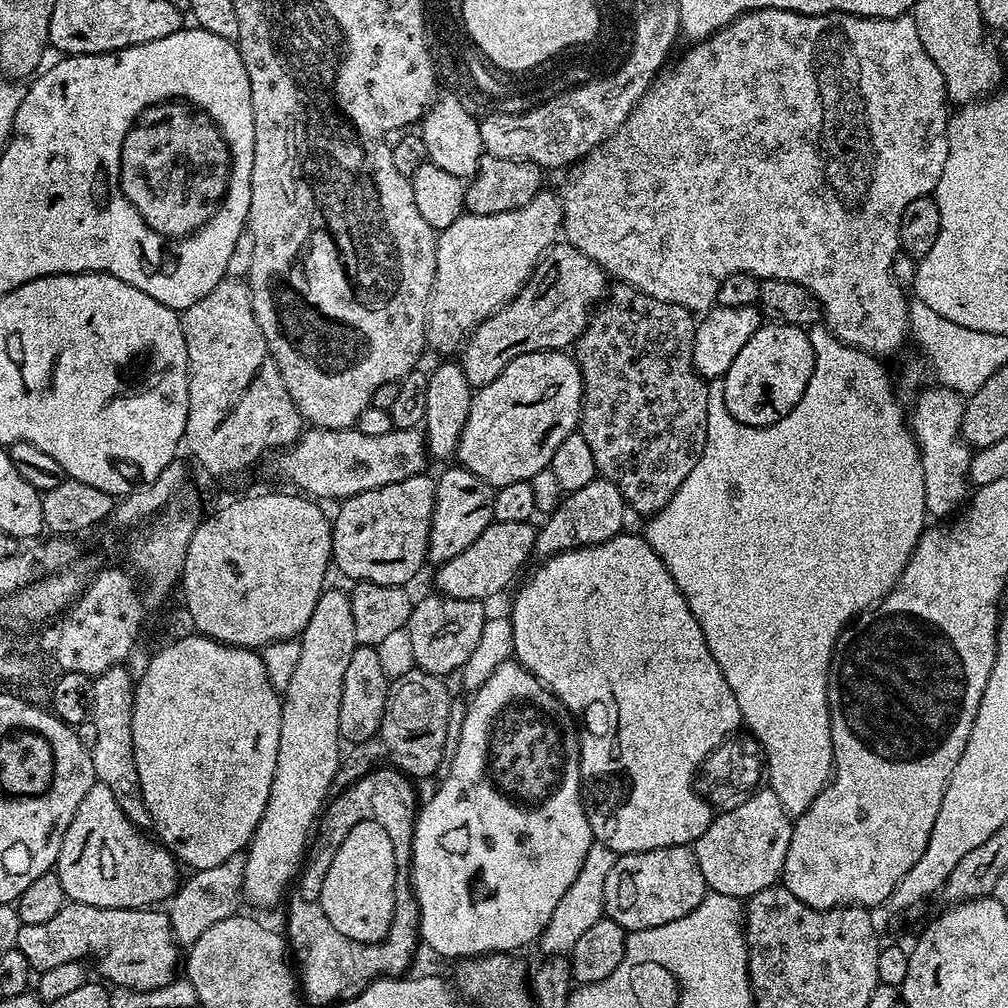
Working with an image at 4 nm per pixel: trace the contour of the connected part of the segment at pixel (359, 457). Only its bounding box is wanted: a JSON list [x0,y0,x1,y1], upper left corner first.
[276,426,430,502]

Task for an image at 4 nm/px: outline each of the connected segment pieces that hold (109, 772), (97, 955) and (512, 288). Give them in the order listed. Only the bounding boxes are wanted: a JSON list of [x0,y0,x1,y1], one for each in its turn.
[[90,664,152,830],[15,902,182,990],[424,190,564,358]]

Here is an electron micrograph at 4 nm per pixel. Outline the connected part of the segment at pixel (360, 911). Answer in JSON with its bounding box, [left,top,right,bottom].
[320,822,394,944]

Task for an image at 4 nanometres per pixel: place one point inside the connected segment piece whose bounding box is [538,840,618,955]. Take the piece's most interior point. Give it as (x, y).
(582, 905)

